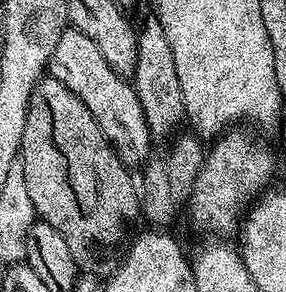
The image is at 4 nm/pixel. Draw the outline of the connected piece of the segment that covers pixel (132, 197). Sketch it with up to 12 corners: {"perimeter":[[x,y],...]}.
{"perimeter":[[36,84],[20,159],[79,271],[113,274],[140,190],[88,104]]}

